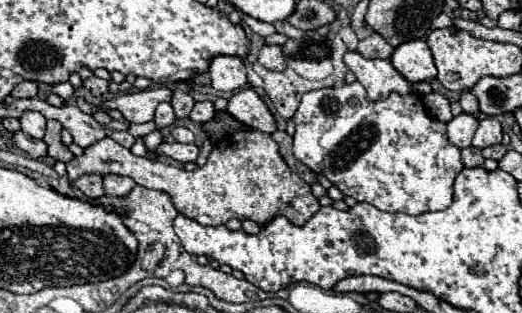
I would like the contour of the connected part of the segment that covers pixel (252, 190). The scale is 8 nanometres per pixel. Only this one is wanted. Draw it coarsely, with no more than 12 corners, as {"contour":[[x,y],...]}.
{"contour":[[254,129],[184,171],[110,137],[66,167],[128,175],[200,225],[234,217],[302,227],[310,185]]}

